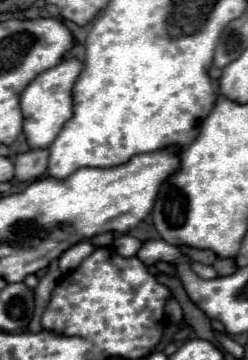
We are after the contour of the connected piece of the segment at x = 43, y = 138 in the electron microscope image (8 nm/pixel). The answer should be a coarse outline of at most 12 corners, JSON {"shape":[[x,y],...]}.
{"shape":[[62,59],[22,93],[24,135],[48,147],[72,117],[82,61]]}

